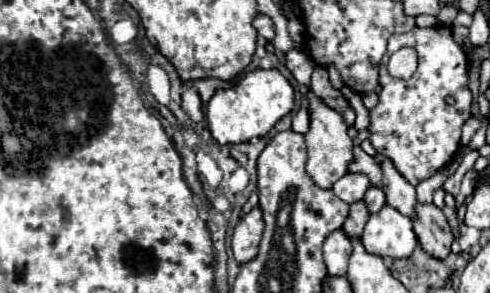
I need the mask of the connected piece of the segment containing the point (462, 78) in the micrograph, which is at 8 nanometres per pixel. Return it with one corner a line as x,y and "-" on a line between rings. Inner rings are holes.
413,28
411,32
391,36
389,48
379,64
379,76
383,90
379,92
379,104
371,110
369,140
379,154
393,162
393,166
405,176
405,180
409,180
409,184
417,186
439,172
457,154
461,144
461,126
467,118
471,118
467,54
453,40
449,28
-
403,46
417,50
419,66
409,80
393,78
387,72
389,56
-
447,96
451,96
455,102
447,104

